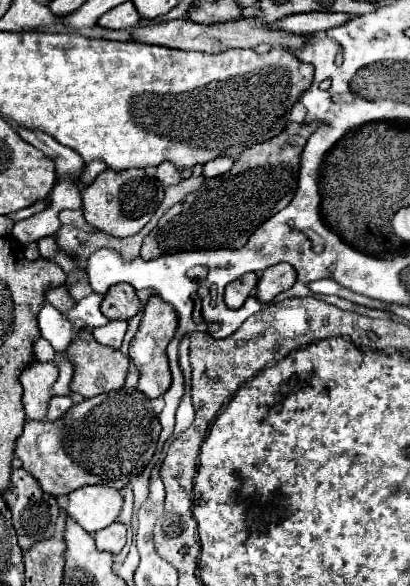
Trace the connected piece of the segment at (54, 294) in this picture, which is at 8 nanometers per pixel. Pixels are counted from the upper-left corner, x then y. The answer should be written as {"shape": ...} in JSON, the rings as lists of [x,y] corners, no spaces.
{"shape":[[[59,285],[57,289],[51,287],[49,289],[49,295],[47,295],[47,303],[51,303],[55,309],[59,309],[61,313],[65,313],[67,309],[71,309],[71,305],[75,303],[71,297],[69,297],[69,291],[65,285]]]}

